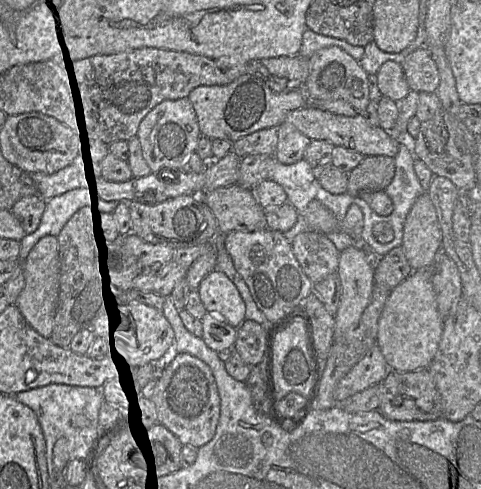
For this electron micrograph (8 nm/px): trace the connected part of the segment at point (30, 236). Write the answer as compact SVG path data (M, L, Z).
M72 190L69 192L66 192L62 195L55 196L45 203L45 209L42 213L40 222L38 226L32 230L31 232L27 233L21 240L20 240L20 250L18 258L15 259L16 261L19 260L24 261L31 249L32 244L40 237L44 237L47 235L55 236L60 233L61 229L65 225L65 223L71 218L71 216L77 212L82 211L86 213L87 215L95 218L97 215L99 215L102 212L105 211L113 211L121 202L130 202L130 201L118 201L116 199L100 199L96 194L94 194L94 199L92 204L89 204L86 201L86 197L83 192Z

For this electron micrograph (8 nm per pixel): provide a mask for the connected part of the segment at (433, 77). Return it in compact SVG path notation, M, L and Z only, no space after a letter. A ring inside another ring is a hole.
M418 48L401 63L410 90L436 93L440 83L439 73L429 49Z

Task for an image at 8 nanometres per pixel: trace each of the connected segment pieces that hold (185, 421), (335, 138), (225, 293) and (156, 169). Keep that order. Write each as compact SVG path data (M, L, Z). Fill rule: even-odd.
M177 352L162 371L162 376L152 389L154 398L161 398L165 413L165 427L174 433L183 445L201 447L215 435L220 418L220 396L210 367L201 359L184 352Z
M302 107L290 111L284 122L295 126L310 140L325 140L334 146L342 146L356 151L363 156L388 156L394 158L398 152L398 139L381 127L370 125L362 115L344 116L330 113L318 108Z
M217 268L204 277L197 290L206 311L219 316L232 327L238 328L246 319L245 303L237 287L225 273Z
M187 97L160 102L141 120L137 132L143 158L154 174L179 172L190 155L196 152L200 136L196 112Z

